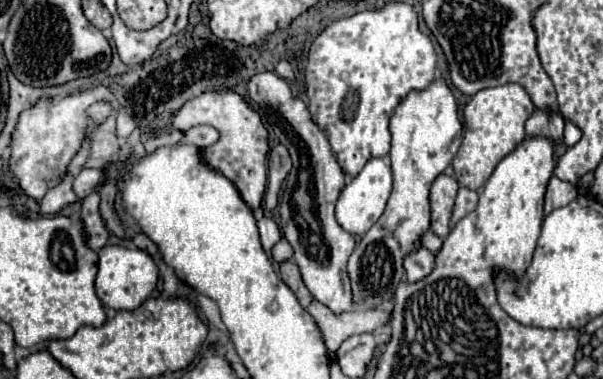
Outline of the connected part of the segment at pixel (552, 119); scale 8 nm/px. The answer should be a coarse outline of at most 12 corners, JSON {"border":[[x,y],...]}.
{"border":[[537,109],[525,123],[527,137],[563,141],[559,113]]}

